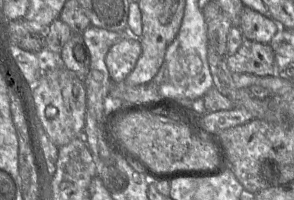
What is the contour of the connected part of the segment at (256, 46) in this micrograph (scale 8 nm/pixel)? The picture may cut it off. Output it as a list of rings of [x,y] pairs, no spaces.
[[[243,40],[237,52],[226,56],[226,64],[232,73],[272,76],[277,74],[273,44]]]

